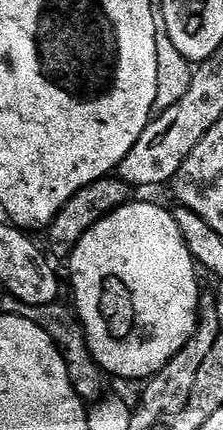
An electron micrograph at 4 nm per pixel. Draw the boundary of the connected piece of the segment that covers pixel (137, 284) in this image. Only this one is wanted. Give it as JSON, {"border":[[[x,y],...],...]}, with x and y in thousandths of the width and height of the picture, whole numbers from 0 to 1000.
{"border":[[[578,467],[399,533],[314,581],[309,607],[314,663],[332,670],[327,716],[368,749],[386,795],[439,856],[489,874],[498,867],[511,877],[623,891],[700,874],[861,779],[897,693],[892,628],[825,565],[825,547],[807,547],[776,493],[673,467]]]}

